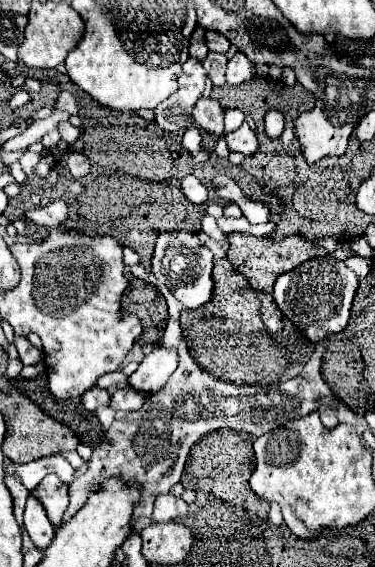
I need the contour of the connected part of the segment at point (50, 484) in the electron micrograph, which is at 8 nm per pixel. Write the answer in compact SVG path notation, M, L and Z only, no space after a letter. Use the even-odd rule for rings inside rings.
M47 475L47 477L43 477L43 481L31 493L45 507L45 513L47 513L49 521L55 527L59 527L61 519L63 519L63 513L69 507L67 485L63 481L59 481L57 475Z

